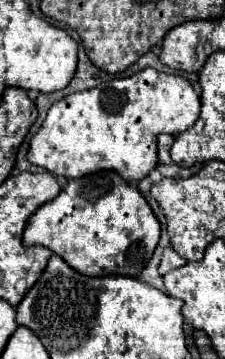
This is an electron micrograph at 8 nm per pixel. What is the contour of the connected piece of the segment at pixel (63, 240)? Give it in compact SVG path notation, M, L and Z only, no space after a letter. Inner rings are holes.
M100 171L80 179L70 179L68 185L60 191L60 197L52 199L48 205L40 207L32 221L24 229L24 245L42 245L52 253L60 255L72 269L86 277L104 277L104 275L124 275L138 277L140 271L150 261L154 247L160 239L160 223L154 217L150 205L142 193L130 187L118 173Z

